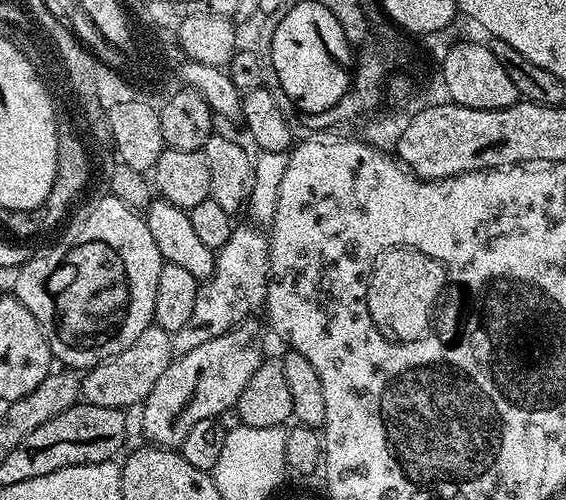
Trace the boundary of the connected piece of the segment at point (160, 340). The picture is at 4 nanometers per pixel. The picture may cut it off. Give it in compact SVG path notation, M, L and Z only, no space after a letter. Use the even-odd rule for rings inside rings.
M150 324L126 351L92 366L80 377L80 396L87 404L94 407L114 407L115 409L131 410L131 405L139 406L154 391L154 383L170 367L174 360L172 352L172 334L162 327Z

